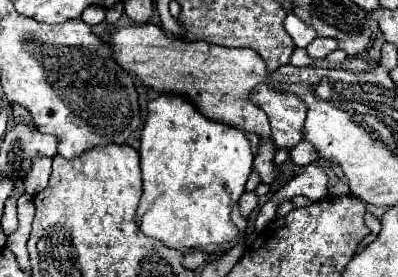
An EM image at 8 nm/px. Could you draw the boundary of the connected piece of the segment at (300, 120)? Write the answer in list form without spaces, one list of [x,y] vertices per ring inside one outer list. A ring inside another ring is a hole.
[[[258,84],[250,92],[250,100],[266,112],[276,148],[292,150],[302,140],[308,108],[296,94],[280,92],[270,84]]]

